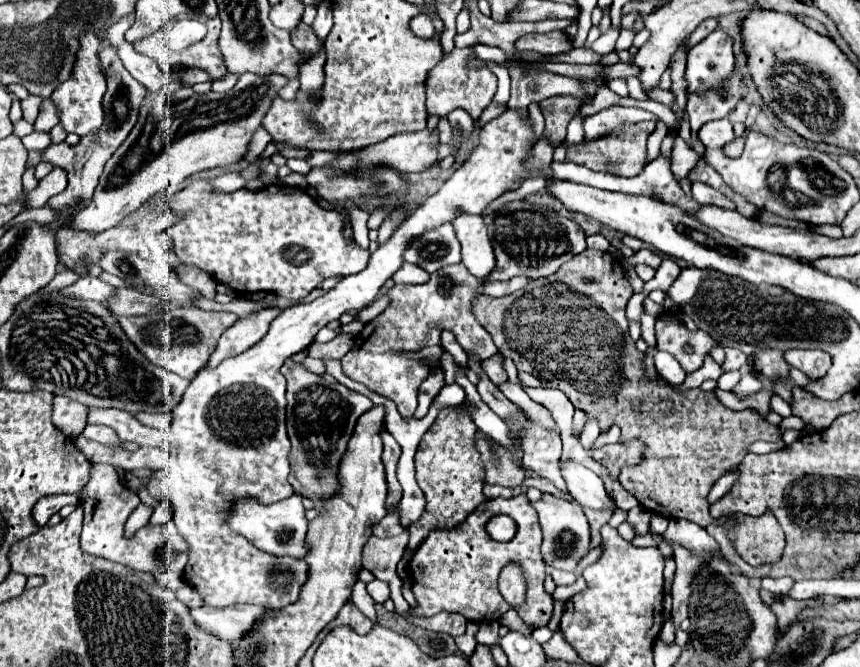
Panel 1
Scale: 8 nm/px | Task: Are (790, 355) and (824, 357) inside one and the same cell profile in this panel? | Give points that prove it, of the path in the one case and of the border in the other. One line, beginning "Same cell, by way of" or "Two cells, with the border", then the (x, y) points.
Same cell, by way of (807, 357)

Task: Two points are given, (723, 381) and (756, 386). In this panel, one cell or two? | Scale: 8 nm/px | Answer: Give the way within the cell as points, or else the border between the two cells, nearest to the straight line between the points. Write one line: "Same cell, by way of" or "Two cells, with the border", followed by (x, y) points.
Two cells, with the border (732, 391), (734, 389), (734, 386), (736, 386), (736, 384), (740, 381), (740, 371)

